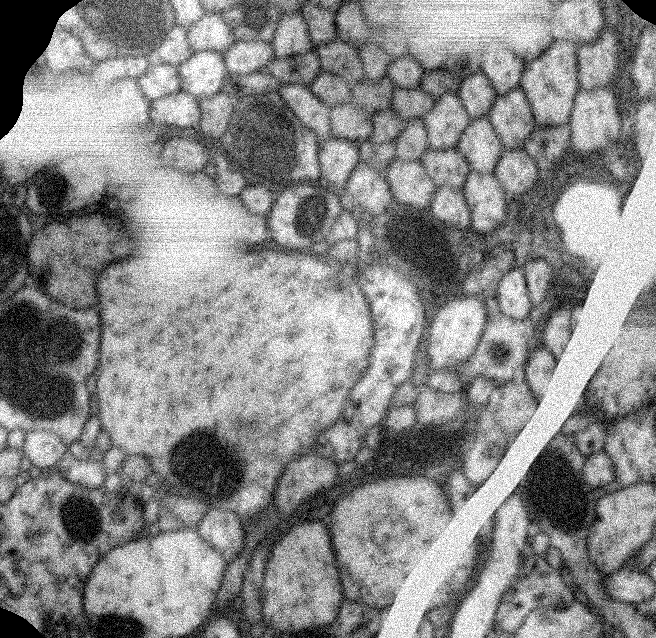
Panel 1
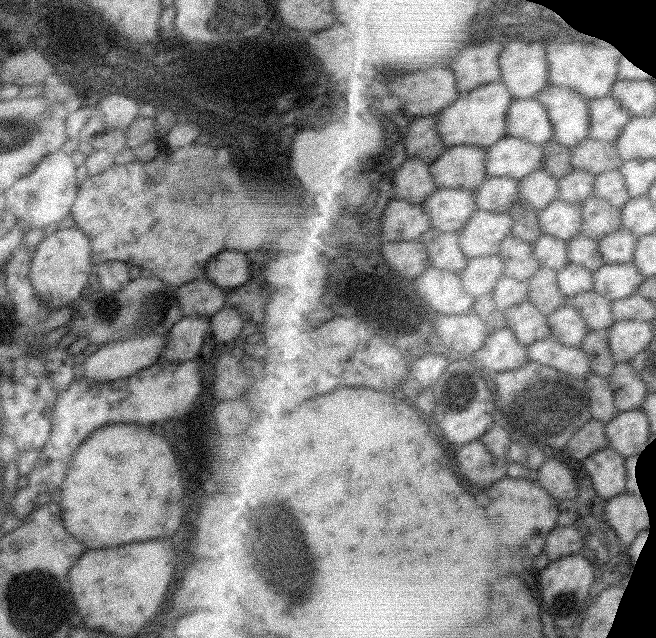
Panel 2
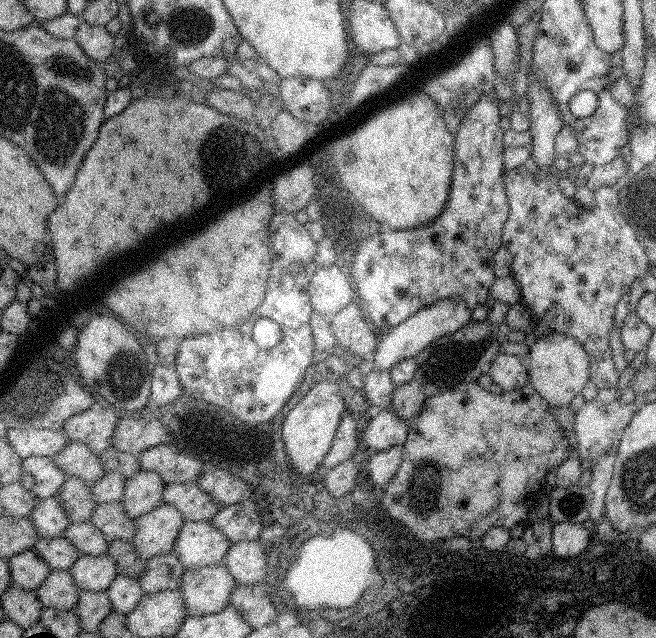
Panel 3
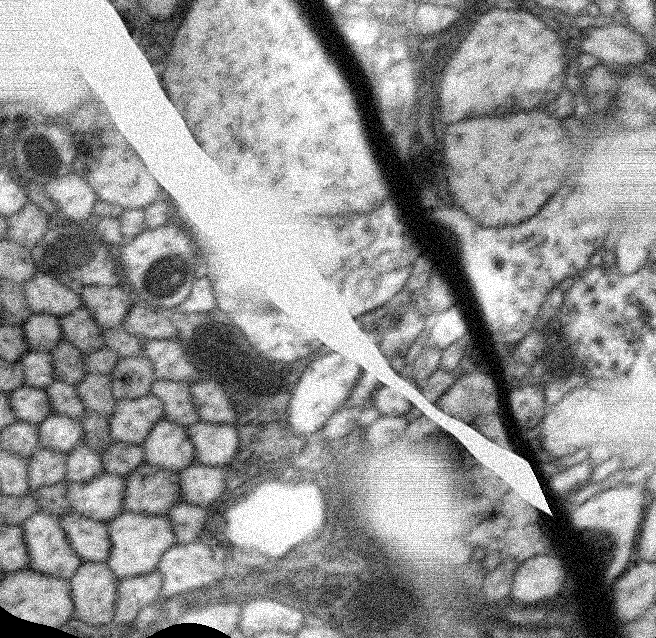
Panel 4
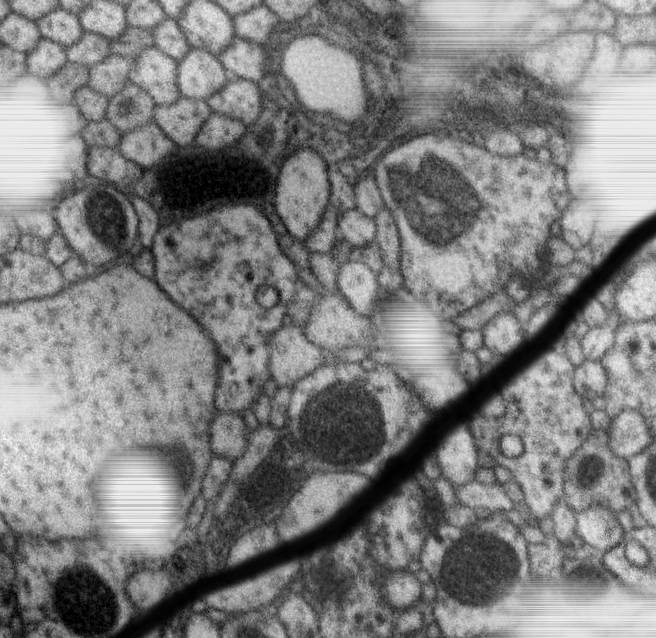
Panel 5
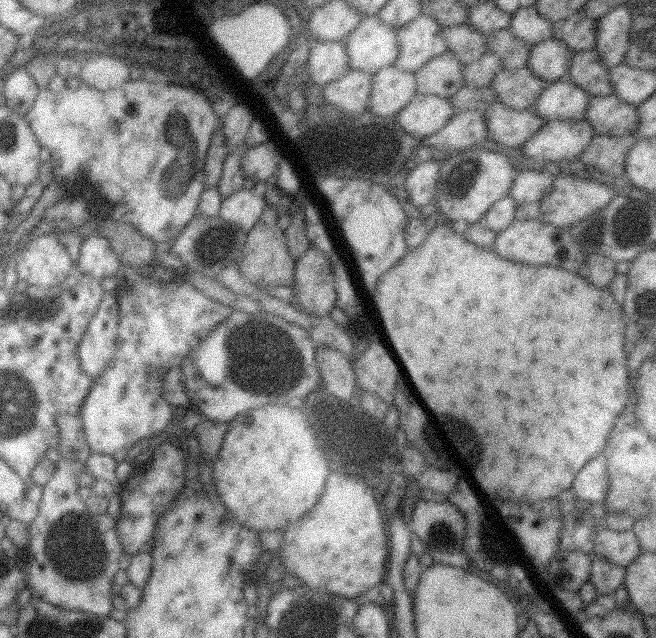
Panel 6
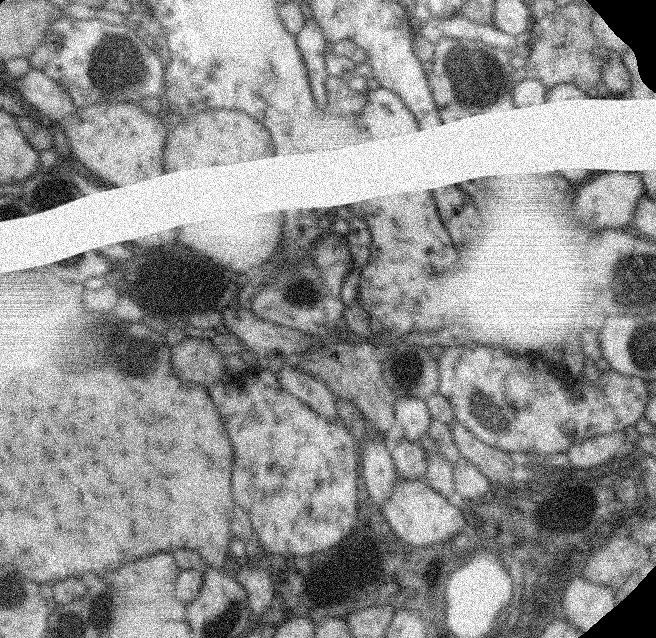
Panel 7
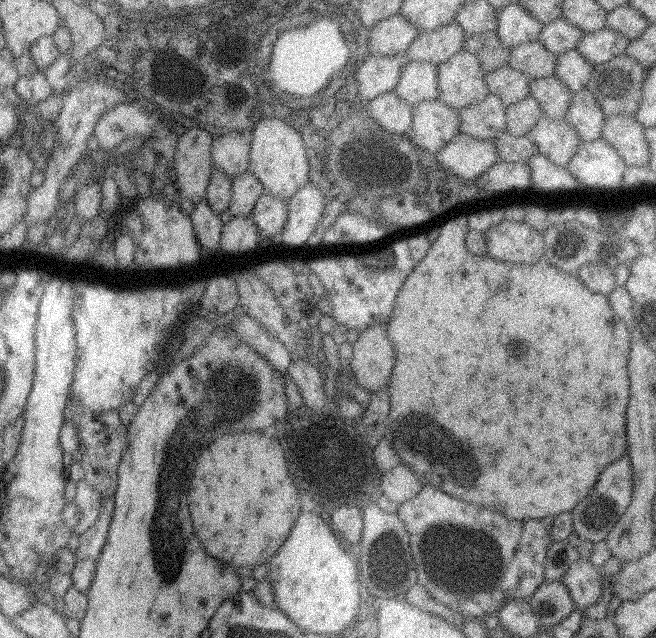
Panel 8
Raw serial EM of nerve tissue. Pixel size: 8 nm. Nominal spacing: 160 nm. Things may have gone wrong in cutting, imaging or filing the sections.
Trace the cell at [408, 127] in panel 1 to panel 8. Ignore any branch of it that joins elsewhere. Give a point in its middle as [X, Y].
[484, 121]

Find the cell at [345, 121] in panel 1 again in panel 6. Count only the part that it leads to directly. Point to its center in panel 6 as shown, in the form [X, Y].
[518, 88]

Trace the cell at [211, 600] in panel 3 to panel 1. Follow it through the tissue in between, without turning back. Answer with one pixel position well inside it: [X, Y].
[509, 115]

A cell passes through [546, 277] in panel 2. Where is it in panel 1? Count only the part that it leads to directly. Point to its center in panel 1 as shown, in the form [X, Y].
[372, 97]

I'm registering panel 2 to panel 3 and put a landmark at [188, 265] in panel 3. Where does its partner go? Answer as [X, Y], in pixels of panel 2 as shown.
[364, 454]

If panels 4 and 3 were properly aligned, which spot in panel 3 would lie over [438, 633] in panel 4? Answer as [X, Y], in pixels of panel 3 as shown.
[508, 630]

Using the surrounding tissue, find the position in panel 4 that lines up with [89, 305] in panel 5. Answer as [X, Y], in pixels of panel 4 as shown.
[227, 166]

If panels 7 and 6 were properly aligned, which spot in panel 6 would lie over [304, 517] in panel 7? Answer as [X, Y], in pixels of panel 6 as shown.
[355, 201]

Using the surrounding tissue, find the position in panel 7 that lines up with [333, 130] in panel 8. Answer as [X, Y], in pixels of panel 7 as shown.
[403, 588]

